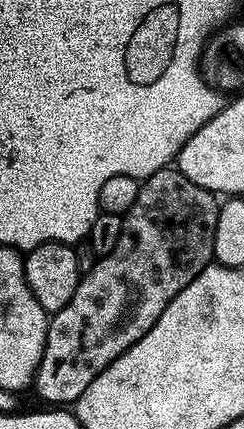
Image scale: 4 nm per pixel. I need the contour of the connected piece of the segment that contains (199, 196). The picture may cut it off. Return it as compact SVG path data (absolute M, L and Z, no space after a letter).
M178 168L159 169L140 184L137 203L123 218L123 234L117 247L107 257L99 257L88 273L82 274L73 299L61 307L47 322L47 338L43 358L35 372L33 390L51 407L67 407L137 339L144 337L157 323L161 311L212 260L215 251L215 232L220 202L216 194L193 183Z

